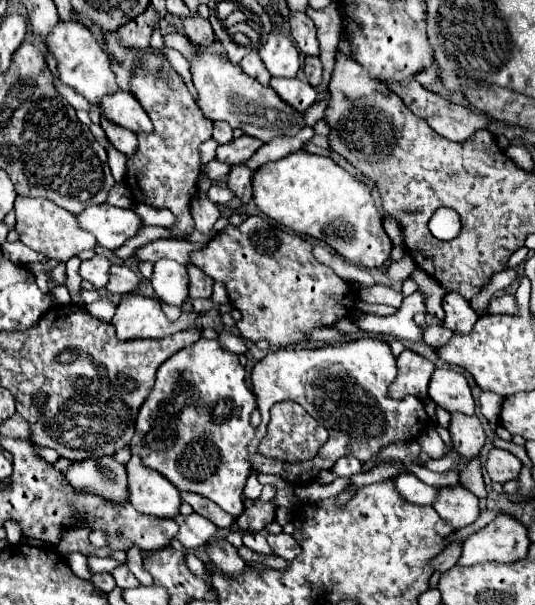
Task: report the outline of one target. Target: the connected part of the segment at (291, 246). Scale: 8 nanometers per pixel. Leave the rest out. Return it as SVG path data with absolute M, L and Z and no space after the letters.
M248 217L238 227L222 229L202 251L192 255L192 263L226 287L232 307L242 313L242 321L236 323L240 335L248 341L266 339L270 347L288 347L304 341L304 333L310 329L332 327L352 309L352 297L348 295L354 295L354 287L342 281L328 265L322 265L314 259L312 243L300 235L272 227L272 223L262 217Z

